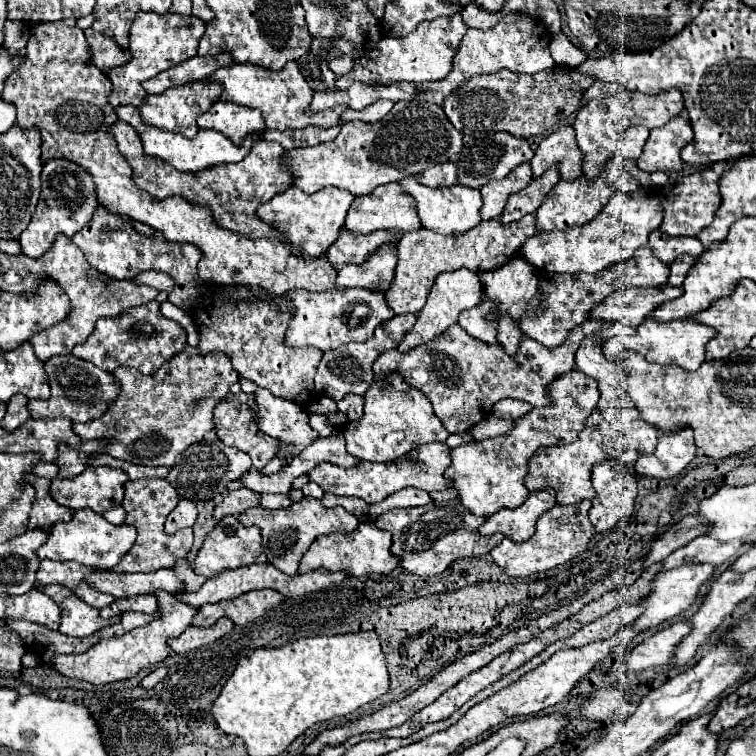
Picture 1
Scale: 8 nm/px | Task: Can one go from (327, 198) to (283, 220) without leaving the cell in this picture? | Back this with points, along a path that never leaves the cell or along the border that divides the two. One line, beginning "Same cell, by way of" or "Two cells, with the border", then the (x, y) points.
Same cell, by way of (311, 210), (284, 217)

